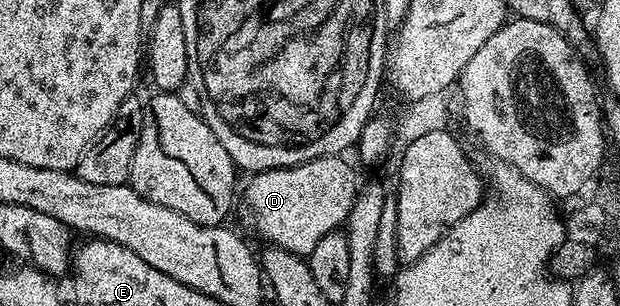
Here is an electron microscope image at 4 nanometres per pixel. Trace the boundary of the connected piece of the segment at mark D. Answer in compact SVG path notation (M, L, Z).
M326 156L297 166L284 166L274 170L263 170L252 175L245 190L245 206L253 217L253 226L270 246L278 246L292 254L307 256L323 236L340 231L348 223L349 213L357 198L359 181L357 174L344 162L341 156Z

